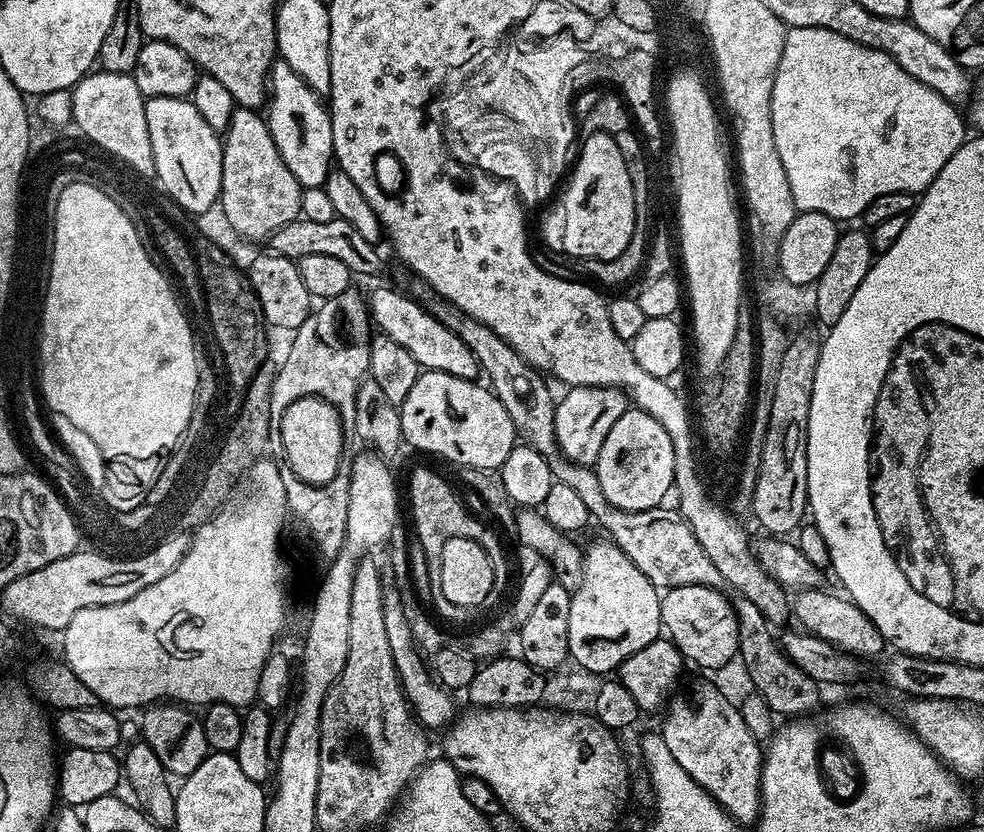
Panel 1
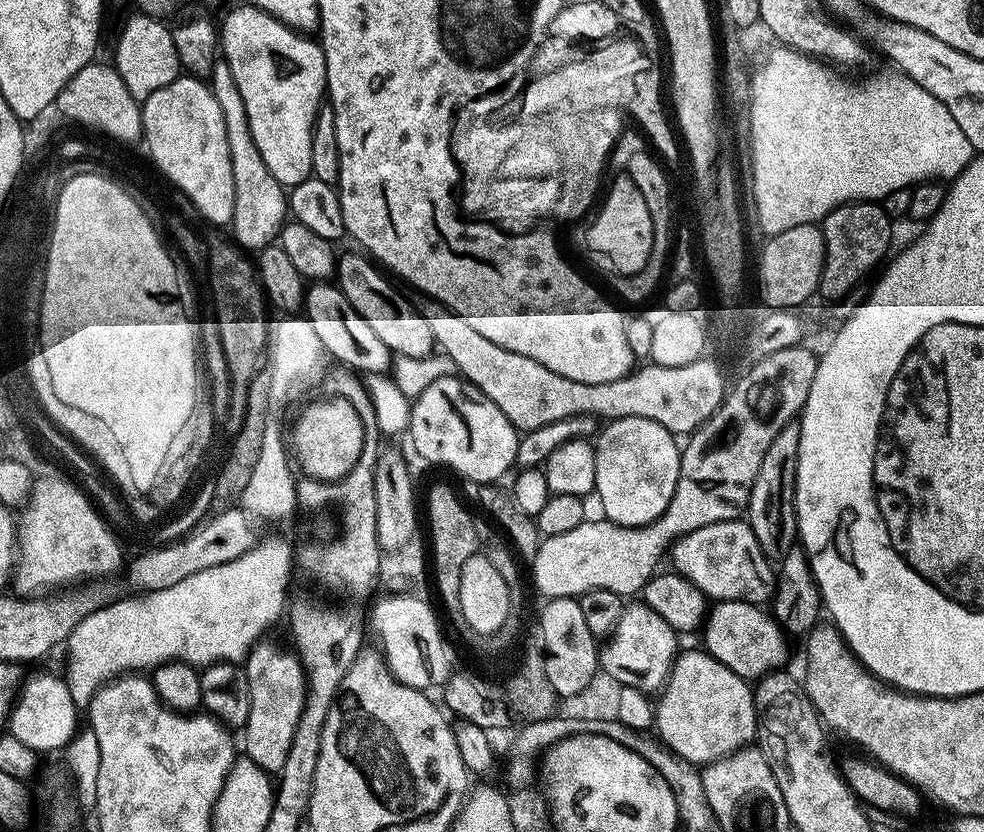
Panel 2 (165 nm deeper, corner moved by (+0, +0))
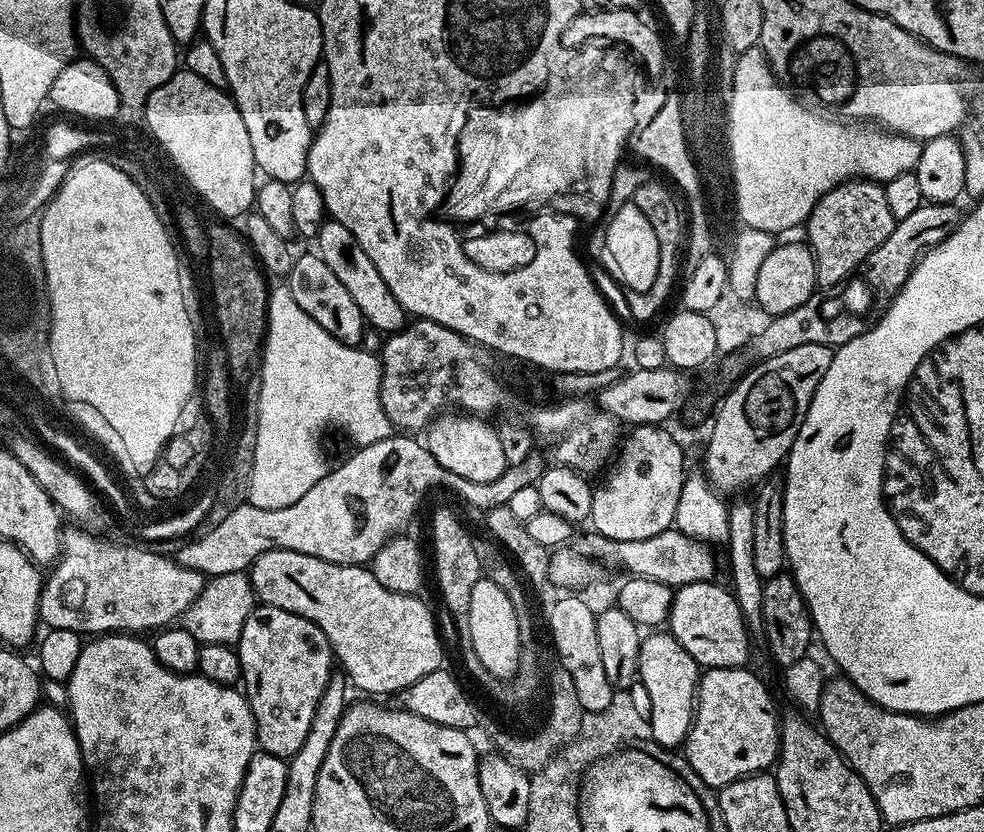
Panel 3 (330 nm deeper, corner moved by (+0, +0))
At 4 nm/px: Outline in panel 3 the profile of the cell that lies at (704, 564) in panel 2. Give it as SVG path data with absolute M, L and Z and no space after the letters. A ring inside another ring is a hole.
M669 530L662 534L654 534L654 538L638 538L633 544L620 540L620 548L616 548L616 560L621 560L622 569L629 577L648 578L650 582L660 582L673 590L687 584L702 584L713 579L716 572L716 560L710 549L699 540L690 539L677 530Z

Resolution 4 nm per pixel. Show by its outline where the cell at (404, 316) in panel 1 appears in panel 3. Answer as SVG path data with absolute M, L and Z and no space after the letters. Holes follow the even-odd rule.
M331 218L325 219L324 225L320 227L320 232L314 237L314 244L316 244L315 251L322 258L322 262L326 262L326 266L330 266L330 270L334 270L338 282L342 282L342 286L346 286L350 298L354 298L358 310L371 327L373 324L378 331L384 332L383 334L398 332L405 327L404 308L398 302L398 298L394 298L394 294L390 294L390 286L386 286L386 282L382 282L382 274L378 274L378 266L374 266L374 262L370 262L370 254L366 254L366 250L362 250L362 246L358 246L358 238L354 238L354 234L350 234L350 230L346 230L346 226L342 226L342 222Z

